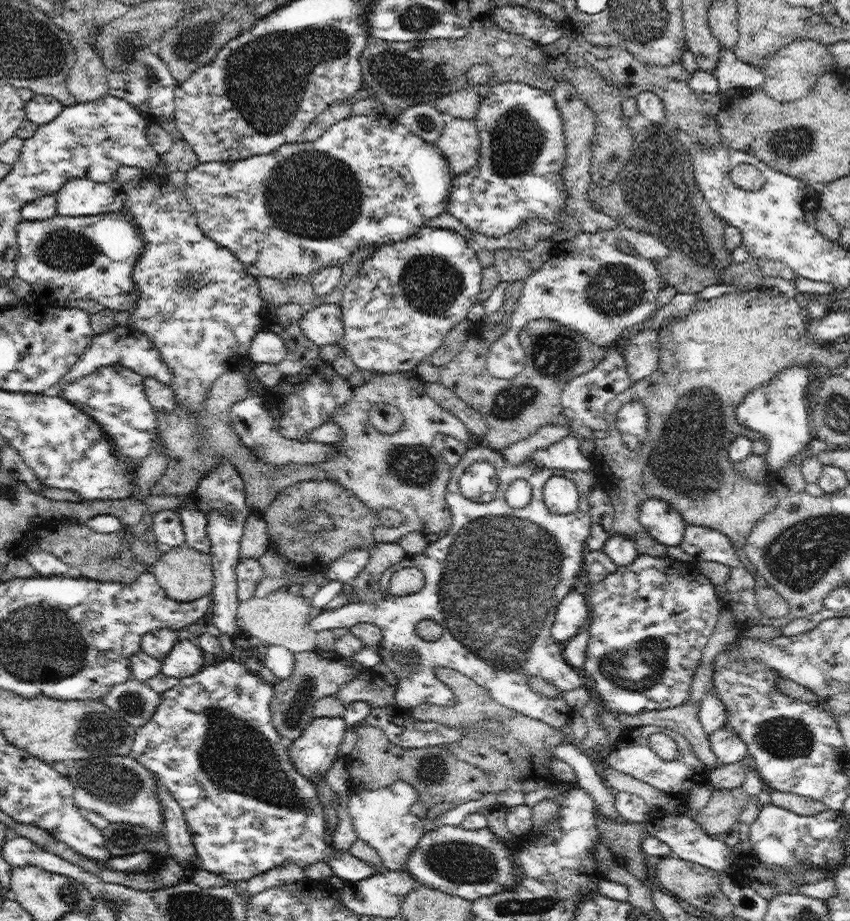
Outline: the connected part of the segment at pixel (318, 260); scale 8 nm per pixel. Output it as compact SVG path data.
M360 114L350 115L339 120L318 137L318 140L309 143L283 144L271 153L261 153L246 157L244 160L228 160L220 162L198 163L196 168L187 171L186 181L182 186L186 200L195 208L198 226L204 235L215 240L219 245L229 248L234 256L245 266L246 272L255 277L268 277L273 279L288 279L311 277L321 268L334 265L342 266L359 248L371 244L396 243L408 239L426 226L435 217L445 213L450 189L453 185L451 166L446 157L435 143L426 142L406 128L397 118L388 114Z

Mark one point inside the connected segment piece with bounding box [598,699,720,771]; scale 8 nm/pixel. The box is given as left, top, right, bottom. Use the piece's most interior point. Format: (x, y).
(684, 719)

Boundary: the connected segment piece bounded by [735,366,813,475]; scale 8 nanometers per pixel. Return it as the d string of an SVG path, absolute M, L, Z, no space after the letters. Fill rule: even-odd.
M811 366L786 368L768 386L750 391L743 403L736 409L738 424L768 440L768 453L764 455L764 458L771 475L784 468L794 457L800 456L812 439L810 407L808 407L808 399L804 396L811 368Z

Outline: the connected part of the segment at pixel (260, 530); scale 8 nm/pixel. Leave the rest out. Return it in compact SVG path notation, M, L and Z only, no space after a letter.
M252 512L247 518L240 545L241 558L258 558L270 547L268 524L261 513Z

